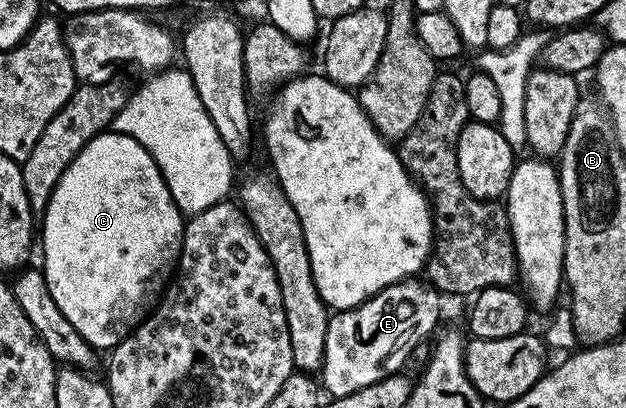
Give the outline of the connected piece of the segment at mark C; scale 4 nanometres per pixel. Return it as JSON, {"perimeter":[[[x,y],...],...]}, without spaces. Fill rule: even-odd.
{"perimeter":[[[115,130],[101,132],[66,166],[58,186],[54,186],[54,194],[50,194],[42,220],[42,271],[58,310],[66,314],[70,326],[91,348],[115,348],[153,311],[180,262],[186,220],[154,158],[134,138]]]}

